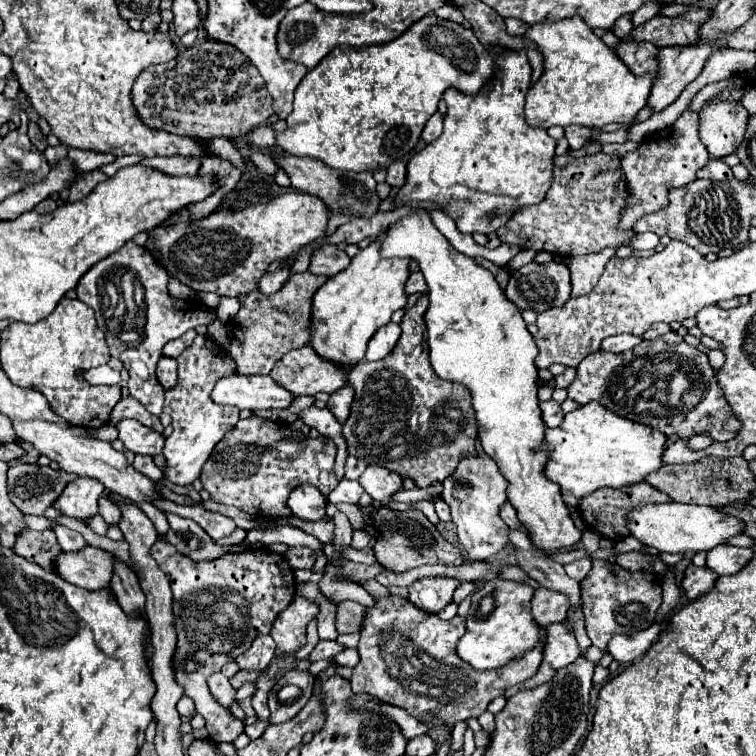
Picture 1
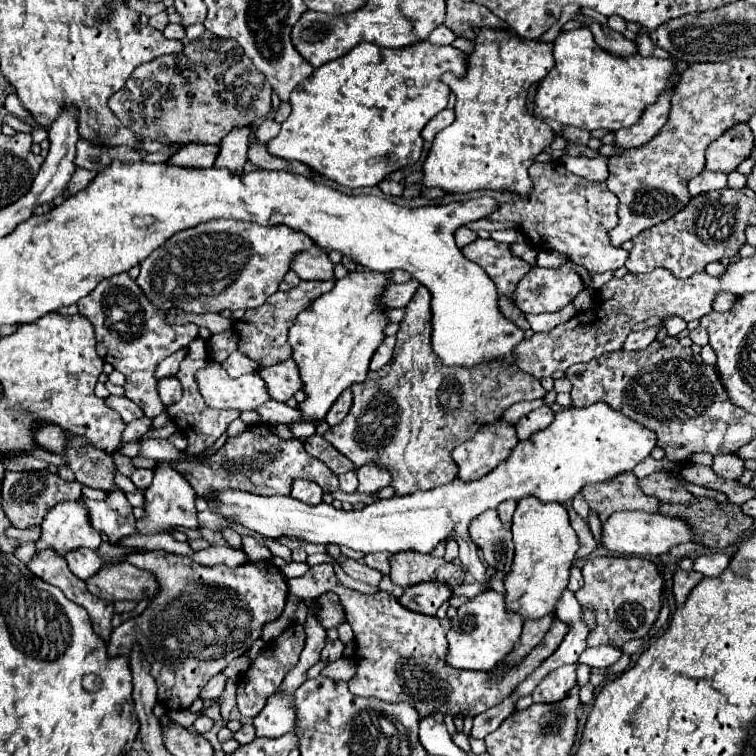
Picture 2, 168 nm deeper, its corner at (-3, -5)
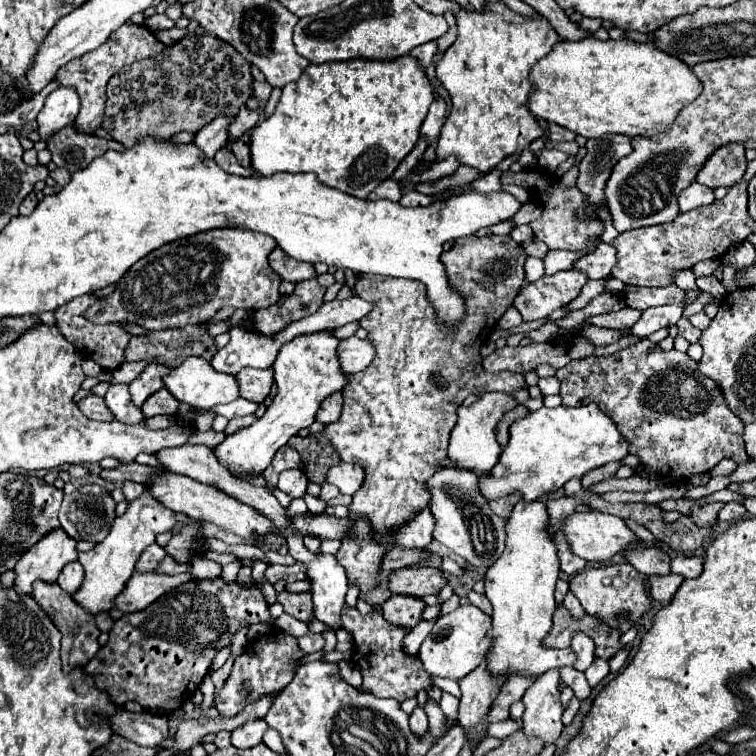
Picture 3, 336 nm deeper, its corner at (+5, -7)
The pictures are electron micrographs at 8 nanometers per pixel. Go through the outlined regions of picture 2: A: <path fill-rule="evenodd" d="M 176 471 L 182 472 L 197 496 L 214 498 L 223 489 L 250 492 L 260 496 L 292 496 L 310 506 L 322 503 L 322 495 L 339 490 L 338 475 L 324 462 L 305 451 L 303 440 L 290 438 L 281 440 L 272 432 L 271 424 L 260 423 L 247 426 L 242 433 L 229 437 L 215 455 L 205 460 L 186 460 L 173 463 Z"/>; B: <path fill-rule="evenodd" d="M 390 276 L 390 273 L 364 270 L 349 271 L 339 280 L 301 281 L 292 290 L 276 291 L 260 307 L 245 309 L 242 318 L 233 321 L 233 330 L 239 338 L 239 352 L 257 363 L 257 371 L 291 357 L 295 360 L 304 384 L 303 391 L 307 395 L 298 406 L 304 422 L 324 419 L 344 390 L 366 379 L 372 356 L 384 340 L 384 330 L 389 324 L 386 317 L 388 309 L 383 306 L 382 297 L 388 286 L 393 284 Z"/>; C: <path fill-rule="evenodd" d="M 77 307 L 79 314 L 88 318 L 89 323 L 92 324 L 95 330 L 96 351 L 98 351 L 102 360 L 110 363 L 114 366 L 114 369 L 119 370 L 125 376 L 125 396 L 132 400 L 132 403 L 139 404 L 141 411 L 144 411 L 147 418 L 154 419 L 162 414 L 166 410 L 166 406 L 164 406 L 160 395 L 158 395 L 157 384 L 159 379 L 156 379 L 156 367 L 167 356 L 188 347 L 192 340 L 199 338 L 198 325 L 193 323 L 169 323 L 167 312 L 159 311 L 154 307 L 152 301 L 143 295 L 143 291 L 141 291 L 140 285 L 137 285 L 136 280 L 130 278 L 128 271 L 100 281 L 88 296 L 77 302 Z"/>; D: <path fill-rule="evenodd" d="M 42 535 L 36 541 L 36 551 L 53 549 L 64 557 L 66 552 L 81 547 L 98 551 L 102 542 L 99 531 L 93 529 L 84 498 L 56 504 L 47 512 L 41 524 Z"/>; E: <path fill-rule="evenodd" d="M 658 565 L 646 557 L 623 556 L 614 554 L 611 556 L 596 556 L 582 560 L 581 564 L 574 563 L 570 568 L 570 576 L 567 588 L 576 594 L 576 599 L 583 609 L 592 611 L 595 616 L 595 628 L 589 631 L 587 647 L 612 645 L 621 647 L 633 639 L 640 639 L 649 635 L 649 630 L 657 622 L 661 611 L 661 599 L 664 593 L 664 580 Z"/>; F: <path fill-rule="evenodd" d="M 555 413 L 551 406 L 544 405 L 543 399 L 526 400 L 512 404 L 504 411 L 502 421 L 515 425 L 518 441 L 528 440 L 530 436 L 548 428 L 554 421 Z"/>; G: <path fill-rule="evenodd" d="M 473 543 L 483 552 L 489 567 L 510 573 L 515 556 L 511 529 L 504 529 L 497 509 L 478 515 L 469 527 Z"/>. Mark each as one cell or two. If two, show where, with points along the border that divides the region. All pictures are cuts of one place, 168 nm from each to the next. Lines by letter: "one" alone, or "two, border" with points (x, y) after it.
A: two, border (325, 492), (315, 482), (304, 478), (297, 478), (291, 484), (290, 494)
B: two, border (335, 280), (327, 292), (298, 314), (288, 329), (291, 356)
C: one
D: one
E: two, border (580, 564), (582, 584), (574, 592)
F: two, border (543, 405), (522, 416), (515, 425)
G: one

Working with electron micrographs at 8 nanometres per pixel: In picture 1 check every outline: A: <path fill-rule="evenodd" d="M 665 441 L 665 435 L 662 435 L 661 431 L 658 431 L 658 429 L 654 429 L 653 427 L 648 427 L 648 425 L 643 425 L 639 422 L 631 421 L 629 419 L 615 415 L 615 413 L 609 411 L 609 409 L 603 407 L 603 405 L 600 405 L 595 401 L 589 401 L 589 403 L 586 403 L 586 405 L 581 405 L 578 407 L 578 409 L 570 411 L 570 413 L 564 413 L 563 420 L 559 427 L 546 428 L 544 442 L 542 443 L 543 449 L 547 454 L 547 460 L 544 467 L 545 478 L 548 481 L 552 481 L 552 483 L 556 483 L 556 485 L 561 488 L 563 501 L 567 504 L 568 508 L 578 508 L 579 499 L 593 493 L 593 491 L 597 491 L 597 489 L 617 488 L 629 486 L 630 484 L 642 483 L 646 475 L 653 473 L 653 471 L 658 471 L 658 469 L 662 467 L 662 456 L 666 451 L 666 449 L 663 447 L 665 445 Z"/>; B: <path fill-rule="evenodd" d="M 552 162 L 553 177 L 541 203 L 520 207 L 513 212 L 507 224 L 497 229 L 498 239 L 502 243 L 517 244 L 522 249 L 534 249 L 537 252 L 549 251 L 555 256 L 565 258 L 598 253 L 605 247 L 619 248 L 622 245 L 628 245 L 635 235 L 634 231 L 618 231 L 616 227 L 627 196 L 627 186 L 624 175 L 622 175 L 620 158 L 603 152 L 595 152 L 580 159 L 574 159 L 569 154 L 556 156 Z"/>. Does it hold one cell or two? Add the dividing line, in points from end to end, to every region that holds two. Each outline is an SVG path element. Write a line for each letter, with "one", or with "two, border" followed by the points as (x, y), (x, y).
A: one
B: one

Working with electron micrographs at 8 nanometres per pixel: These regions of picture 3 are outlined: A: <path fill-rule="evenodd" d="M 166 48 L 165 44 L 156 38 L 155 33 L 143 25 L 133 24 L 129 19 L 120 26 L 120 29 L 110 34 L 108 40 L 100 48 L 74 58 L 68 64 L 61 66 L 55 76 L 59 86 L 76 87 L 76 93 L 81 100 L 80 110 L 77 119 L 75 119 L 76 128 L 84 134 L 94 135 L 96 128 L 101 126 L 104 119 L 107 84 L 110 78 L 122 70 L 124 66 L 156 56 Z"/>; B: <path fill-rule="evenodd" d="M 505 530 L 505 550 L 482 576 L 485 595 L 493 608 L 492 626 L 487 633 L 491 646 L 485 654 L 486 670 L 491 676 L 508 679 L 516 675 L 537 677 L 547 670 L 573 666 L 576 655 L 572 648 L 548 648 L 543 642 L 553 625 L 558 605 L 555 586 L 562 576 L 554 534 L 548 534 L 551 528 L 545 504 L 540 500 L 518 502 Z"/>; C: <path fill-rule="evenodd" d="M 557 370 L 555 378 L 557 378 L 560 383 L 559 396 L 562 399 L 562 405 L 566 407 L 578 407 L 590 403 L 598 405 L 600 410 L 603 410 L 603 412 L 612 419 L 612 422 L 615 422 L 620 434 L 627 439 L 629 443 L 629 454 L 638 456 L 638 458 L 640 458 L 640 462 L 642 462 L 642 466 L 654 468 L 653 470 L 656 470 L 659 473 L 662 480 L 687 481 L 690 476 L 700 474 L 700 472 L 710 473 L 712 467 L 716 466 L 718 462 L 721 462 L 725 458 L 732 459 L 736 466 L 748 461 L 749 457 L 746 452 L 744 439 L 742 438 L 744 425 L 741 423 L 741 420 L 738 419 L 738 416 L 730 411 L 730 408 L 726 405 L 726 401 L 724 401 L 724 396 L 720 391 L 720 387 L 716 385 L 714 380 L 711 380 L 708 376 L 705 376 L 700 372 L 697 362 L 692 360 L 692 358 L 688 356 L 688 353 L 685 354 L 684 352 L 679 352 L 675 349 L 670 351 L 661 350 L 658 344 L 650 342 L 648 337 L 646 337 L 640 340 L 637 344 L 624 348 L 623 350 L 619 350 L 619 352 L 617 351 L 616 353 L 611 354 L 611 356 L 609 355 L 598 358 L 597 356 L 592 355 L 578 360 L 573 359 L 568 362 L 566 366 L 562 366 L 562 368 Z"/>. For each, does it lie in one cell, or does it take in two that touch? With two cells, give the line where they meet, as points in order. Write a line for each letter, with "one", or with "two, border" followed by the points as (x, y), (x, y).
A: one
B: one
C: one

